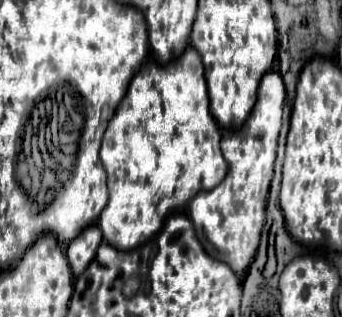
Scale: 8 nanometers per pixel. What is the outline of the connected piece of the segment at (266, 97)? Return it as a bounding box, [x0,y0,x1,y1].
[189,72,285,276]

